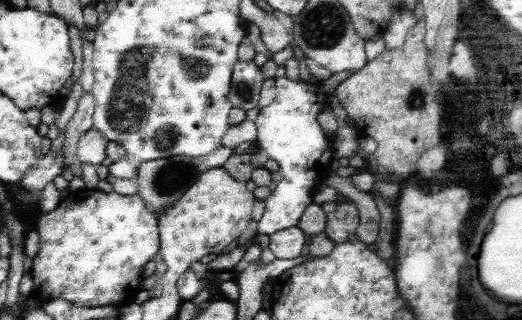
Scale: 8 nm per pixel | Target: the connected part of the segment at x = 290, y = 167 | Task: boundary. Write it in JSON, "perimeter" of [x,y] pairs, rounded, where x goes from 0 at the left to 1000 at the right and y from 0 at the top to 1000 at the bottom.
{"perimeter":[[[542,238],[527,250],[527,294],[523,319],[500,338],[487,375],[494,403],[490,450],[515,494],[533,506],[536,544],[544,550],[508,625],[504,675],[492,694],[492,731],[515,738],[569,706],[582,656],[603,634],[609,575],[625,556],[632,506],[640,497],[636,438],[609,381],[609,356],[630,325],[628,297],[617,284],[613,263],[563,253]]]}

